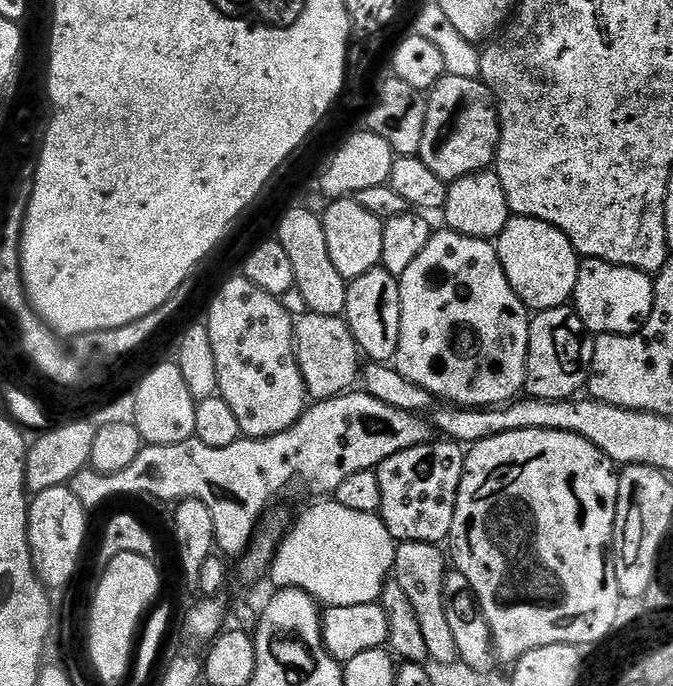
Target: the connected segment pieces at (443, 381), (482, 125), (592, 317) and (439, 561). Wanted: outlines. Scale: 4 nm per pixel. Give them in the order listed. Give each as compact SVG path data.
M451 230L433 231L430 242L426 242L426 250L410 262L410 266L398 277L400 282L400 337L394 361L395 371L400 372L419 388L430 390L433 398L442 399L452 406L466 408L490 408L503 406L519 397L524 392L526 382L526 362L528 361L528 343L530 342L530 309L518 298L518 294L510 286L506 274L502 270L502 262L496 253L493 241L479 240L463 236Z
M441 76L436 87L426 96L428 109L426 110L426 126L422 130L422 146L418 153L422 162L438 174L438 178L446 181L466 178L466 174L489 171L496 163L496 151L500 141L500 117L496 115L496 105L492 93L488 91L483 80L479 78L460 78Z
M585 259L578 270L578 282L571 303L589 332L602 336L631 336L639 332L650 318L655 297L656 285L649 273L601 260Z
M426 542L397 543L394 558L394 583L402 586L402 591L410 597L414 614L426 641L428 660L436 664L455 665L458 660L458 645L446 618L446 602L442 598L444 583L450 571L450 560L440 544Z

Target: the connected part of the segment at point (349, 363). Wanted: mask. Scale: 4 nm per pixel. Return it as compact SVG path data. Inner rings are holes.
M308 311L295 317L292 338L296 341L296 361L302 370L304 385L313 401L342 396L361 375L362 353L343 316L327 316Z

